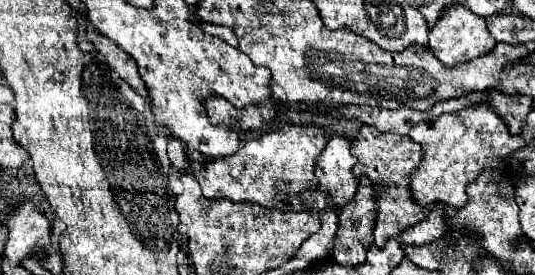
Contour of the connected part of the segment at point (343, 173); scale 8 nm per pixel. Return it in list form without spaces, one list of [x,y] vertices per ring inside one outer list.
[[[333,135],[315,163],[319,187],[331,195],[331,203],[337,209],[341,209],[353,197],[359,183],[353,175],[355,157],[351,153],[351,145],[353,139],[345,135]]]

